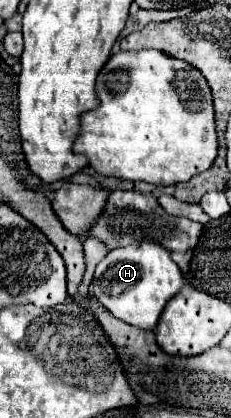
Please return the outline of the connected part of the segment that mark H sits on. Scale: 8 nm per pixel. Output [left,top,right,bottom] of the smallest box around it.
[89,242,183,330]

